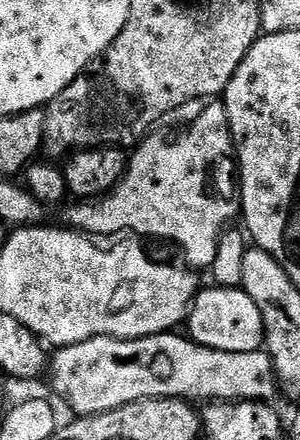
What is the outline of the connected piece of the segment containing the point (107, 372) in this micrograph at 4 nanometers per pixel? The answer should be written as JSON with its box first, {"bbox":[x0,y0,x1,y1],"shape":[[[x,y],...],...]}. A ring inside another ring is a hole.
{"bbox":[47,332,278,416],"shape":[[[170,332],[146,338],[92,338],[74,346],[62,346],[48,363],[47,378],[53,381],[54,392],[77,416],[111,412],[144,398],[180,398],[200,404],[269,404],[273,397],[278,397],[277,373],[268,350],[223,352],[179,335]]]}

